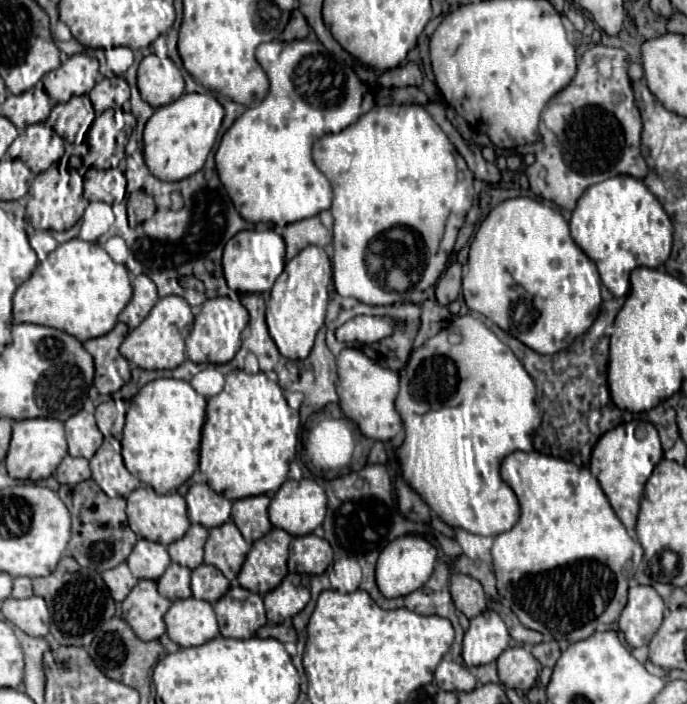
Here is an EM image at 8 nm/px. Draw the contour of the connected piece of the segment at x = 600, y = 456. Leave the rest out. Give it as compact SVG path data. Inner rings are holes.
M641 420L621 424L605 432L605 436L601 436L601 440L597 442L593 450L589 469L597 476L609 504L613 506L615 514L619 516L619 520L623 522L629 534L633 534L635 530L635 522L639 514L639 500L643 496L645 482L661 458L663 458L663 450L661 450L661 442L659 442L659 434L655 426Z

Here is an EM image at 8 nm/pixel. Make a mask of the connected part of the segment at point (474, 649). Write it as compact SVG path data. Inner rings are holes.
M485 610L481 616L471 620L469 630L463 638L463 660L471 666L495 662L509 646L509 632L497 612Z

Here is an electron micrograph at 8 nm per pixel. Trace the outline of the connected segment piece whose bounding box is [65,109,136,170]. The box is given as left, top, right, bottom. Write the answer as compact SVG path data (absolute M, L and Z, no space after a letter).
M109 109L96 118L93 125L92 123L87 128L81 128L75 136L75 140L82 144L68 143L65 147L74 155L81 156L82 162L90 170L119 168L119 164L113 162L117 160L117 156L123 156L125 131L128 131L128 127L129 131L134 129L135 117L130 113Z

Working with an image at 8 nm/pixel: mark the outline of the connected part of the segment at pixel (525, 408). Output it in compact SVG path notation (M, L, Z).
M471 314L455 318L413 352L405 376L401 376L395 407L407 434L397 450L403 478L429 508L451 528L465 528L479 536L497 536L513 528L519 520L519 502L501 480L499 466L515 450L533 450L533 432L541 424L541 410L535 404L535 382L509 347Z

